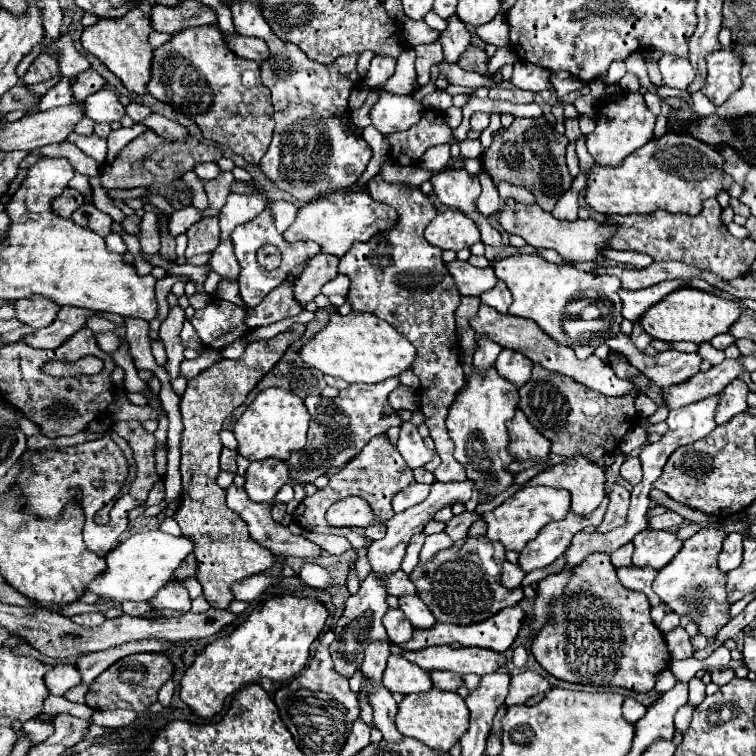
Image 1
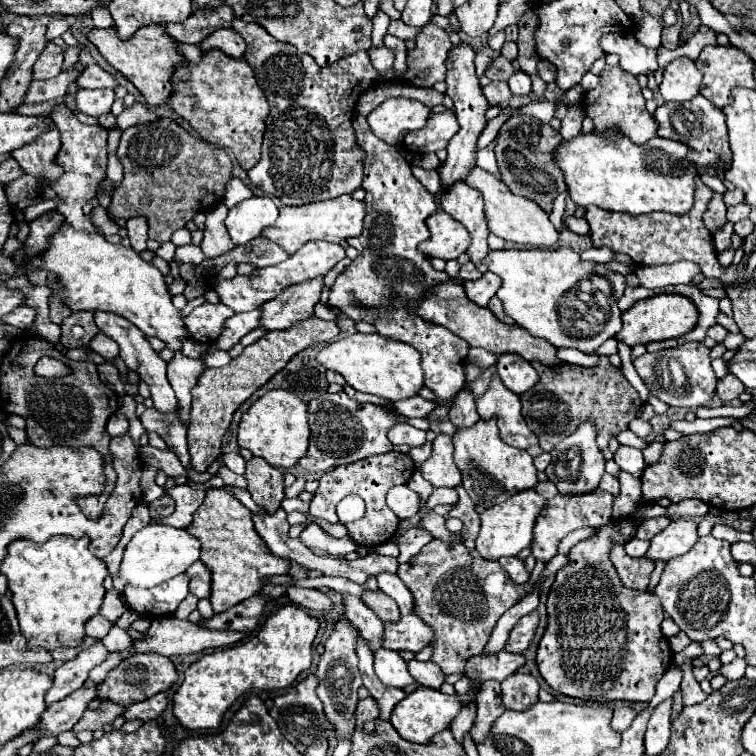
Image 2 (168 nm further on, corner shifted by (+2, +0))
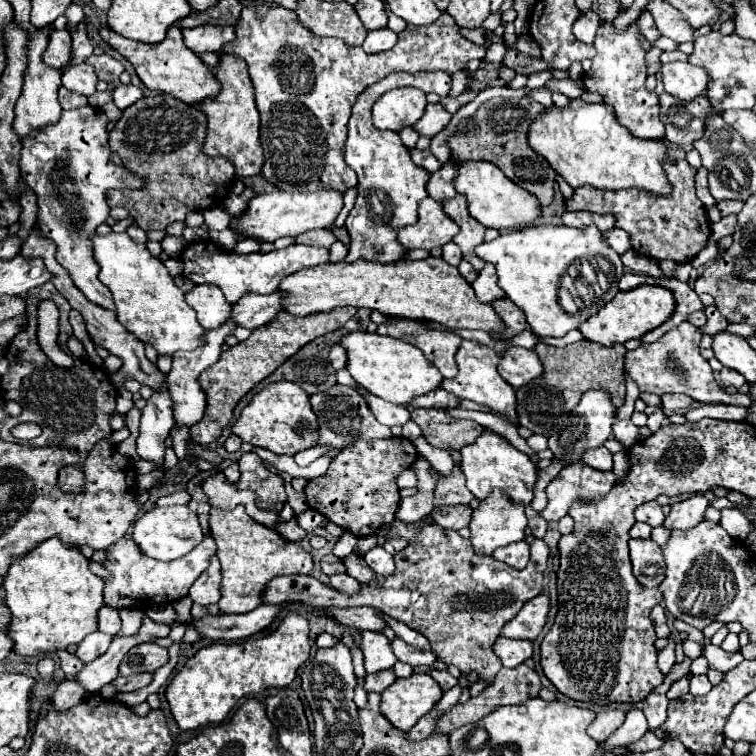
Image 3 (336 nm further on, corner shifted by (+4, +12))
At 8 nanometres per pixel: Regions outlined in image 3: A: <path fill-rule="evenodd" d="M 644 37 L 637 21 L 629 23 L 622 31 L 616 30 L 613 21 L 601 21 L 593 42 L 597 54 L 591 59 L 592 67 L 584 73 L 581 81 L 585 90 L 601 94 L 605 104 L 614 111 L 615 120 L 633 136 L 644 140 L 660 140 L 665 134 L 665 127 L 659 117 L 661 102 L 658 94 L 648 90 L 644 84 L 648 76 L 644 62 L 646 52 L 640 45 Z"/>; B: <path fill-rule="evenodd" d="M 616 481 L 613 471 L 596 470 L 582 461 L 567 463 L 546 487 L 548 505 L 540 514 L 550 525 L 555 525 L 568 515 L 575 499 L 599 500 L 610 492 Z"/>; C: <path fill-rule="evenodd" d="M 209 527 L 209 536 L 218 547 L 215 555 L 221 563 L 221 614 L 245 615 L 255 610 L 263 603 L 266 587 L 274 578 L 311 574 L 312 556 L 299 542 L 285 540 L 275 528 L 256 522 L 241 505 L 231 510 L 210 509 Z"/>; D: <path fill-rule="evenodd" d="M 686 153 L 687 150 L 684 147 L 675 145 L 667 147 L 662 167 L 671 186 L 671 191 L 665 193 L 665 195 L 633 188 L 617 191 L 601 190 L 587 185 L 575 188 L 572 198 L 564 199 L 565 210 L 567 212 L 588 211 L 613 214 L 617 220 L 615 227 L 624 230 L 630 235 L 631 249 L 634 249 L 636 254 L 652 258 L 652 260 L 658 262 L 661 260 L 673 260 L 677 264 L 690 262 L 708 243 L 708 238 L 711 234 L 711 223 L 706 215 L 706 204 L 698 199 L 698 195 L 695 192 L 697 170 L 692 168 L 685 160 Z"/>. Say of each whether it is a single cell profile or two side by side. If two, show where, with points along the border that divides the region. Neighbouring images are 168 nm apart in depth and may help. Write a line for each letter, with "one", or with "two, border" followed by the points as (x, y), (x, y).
A: one
B: one
C: one
D: one

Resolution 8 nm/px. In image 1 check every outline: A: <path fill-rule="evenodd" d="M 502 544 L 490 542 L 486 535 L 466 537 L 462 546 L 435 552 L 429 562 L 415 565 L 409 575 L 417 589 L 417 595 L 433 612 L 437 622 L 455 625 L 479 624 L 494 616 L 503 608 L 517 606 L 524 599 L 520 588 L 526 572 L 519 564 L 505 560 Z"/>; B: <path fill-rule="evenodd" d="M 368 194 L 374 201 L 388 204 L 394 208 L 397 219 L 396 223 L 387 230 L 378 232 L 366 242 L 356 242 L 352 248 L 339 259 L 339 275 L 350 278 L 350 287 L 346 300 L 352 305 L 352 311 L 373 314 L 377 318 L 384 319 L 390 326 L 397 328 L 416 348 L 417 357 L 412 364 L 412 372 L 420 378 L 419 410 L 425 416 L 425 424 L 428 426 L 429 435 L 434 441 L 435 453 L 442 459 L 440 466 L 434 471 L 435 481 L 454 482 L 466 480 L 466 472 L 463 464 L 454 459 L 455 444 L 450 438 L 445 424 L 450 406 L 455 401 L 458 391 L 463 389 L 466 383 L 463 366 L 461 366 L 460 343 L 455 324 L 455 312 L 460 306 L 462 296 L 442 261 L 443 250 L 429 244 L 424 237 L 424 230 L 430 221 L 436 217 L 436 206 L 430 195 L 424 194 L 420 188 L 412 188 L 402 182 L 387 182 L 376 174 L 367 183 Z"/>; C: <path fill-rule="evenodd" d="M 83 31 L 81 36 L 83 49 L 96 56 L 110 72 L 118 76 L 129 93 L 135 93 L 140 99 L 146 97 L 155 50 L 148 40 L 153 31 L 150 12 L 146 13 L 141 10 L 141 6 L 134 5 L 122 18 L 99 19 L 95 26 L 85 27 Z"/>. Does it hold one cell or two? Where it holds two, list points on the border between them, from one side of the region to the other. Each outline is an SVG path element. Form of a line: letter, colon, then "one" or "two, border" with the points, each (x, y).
A: two, border (505, 560), (501, 564), (501, 582), (506, 587), (519, 587)
B: one
C: one

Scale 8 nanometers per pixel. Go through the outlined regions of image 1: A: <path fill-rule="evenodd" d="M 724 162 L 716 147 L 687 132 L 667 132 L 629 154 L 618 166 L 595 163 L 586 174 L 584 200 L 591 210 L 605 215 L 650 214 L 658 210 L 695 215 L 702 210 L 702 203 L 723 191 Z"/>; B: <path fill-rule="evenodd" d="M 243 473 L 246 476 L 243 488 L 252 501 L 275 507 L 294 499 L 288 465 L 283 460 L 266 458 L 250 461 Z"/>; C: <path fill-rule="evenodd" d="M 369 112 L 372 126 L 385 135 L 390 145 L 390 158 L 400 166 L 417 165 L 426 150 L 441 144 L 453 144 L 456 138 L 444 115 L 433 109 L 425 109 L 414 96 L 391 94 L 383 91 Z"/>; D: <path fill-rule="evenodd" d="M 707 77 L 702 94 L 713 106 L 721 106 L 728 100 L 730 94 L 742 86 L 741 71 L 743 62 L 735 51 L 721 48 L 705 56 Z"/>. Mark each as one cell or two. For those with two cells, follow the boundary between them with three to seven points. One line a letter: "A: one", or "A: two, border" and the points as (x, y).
A: one
B: two, border (289, 482), (276, 493), (270, 503)
C: two, border (425, 109), (412, 127), (385, 135)
D: one

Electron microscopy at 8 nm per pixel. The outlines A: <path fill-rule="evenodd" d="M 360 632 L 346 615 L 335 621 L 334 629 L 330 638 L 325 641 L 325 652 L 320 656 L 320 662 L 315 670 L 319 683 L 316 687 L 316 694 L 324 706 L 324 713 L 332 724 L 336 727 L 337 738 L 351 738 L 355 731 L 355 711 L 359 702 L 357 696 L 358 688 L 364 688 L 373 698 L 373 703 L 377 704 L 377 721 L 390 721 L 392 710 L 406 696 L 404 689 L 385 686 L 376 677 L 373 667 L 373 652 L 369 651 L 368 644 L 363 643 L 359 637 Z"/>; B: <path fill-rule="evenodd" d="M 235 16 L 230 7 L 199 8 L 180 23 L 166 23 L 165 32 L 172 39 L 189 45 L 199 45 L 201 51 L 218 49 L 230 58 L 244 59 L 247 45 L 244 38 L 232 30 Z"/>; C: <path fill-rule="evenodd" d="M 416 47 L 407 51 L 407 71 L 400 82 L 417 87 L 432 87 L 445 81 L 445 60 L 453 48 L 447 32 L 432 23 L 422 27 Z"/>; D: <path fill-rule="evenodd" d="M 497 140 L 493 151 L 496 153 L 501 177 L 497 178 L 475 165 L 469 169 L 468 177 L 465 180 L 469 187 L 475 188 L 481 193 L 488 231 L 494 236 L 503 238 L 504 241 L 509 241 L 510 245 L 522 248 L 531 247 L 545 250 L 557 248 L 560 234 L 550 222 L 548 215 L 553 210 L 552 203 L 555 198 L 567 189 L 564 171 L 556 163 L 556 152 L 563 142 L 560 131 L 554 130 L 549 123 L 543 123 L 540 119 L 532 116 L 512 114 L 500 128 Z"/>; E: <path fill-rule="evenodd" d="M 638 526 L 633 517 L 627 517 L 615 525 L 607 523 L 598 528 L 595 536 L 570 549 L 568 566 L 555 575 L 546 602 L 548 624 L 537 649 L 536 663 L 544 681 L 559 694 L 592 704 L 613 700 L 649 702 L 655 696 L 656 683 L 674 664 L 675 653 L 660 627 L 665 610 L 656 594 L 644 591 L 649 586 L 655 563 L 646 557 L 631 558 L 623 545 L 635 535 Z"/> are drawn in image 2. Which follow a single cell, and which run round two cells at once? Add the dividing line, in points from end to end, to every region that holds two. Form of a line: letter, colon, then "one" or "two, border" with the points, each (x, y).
A: two, border (360, 638), (355, 647), (358, 660), (356, 667), (363, 684)
B: two, border (230, 27), (215, 29), (199, 45)
C: one
D: two, border (500, 178), (513, 193), (532, 199), (548, 213)
E: two, border (622, 544), (615, 542), (609, 549), (608, 557), (611, 564), (622, 584), (643, 590)

